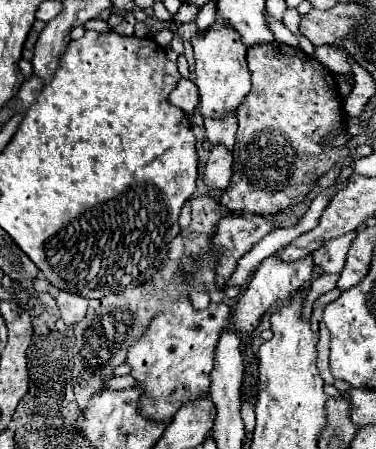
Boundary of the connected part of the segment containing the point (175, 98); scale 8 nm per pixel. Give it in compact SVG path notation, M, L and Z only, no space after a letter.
M180 80L174 92L170 94L170 104L178 106L184 114L192 114L198 106L198 88L192 80Z

